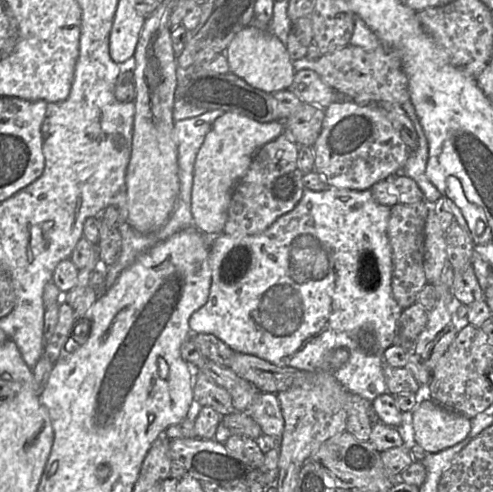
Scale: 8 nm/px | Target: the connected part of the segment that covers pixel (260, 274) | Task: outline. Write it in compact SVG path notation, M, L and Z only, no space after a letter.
M328 187L323 191L304 188L302 198L291 211L281 215L266 230L257 235L224 234L212 237L210 249L211 287L204 306L195 311L189 319L192 334L212 334L235 352L250 354L276 366L293 367L299 370L318 371L327 369L327 354L336 348L349 351L347 363L334 372L337 381L350 392L372 402L388 392L382 370L383 354L398 340L398 322L402 308L392 293L392 250L387 234L391 207L377 203L370 190L356 191Z

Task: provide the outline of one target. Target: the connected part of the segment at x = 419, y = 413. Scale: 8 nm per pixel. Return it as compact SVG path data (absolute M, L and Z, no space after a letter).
M423 391L420 403L413 410L412 427L416 444L426 453L437 453L463 441L470 432L471 420L434 403Z

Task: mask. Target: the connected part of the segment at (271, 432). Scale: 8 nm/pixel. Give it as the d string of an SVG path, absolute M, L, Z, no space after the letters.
M260 393L248 410L248 414L260 425L263 435L278 440L284 431L284 418L277 394Z

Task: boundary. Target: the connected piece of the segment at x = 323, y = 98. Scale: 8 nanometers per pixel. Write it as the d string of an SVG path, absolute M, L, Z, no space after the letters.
M309 69L296 71L288 90L295 94L301 102L317 105L323 109L340 98L315 71Z

